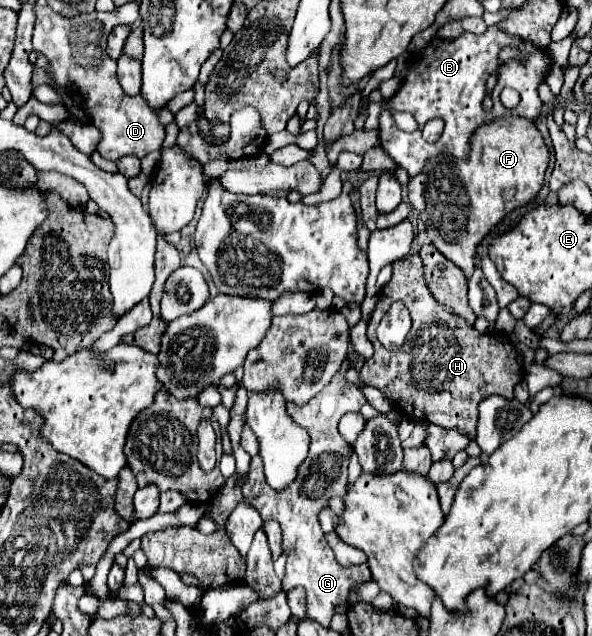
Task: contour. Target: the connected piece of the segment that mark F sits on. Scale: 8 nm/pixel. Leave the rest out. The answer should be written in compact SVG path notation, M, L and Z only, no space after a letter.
M512 117L494 119L482 125L474 133L468 161L452 159L448 155L430 159L426 167L422 169L422 173L410 179L408 197L410 197L412 207L420 213L420 219L426 225L426 233L430 241L436 245L436 249L448 261L458 265L464 271L466 279L470 279L478 263L476 249L482 243L482 239L496 227L496 223L500 223L514 209L528 205L532 199L536 199L538 191L544 185L546 167L548 167L548 149L534 123L530 123L528 119L512 119Z

